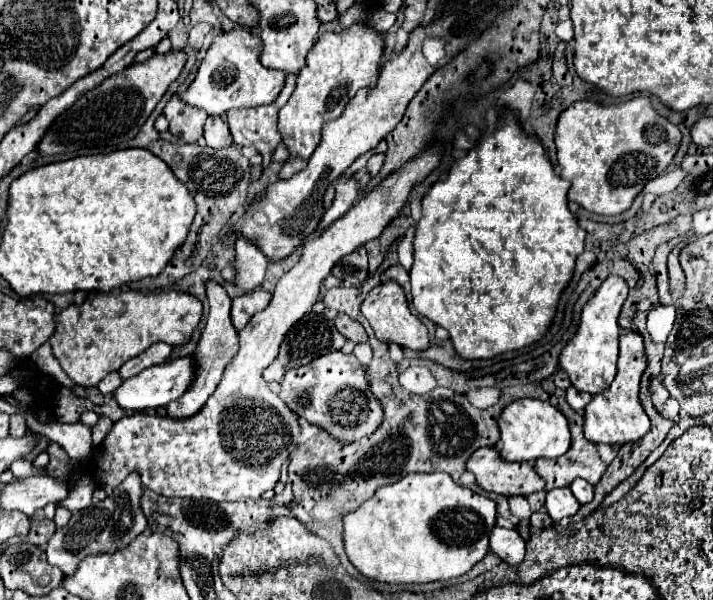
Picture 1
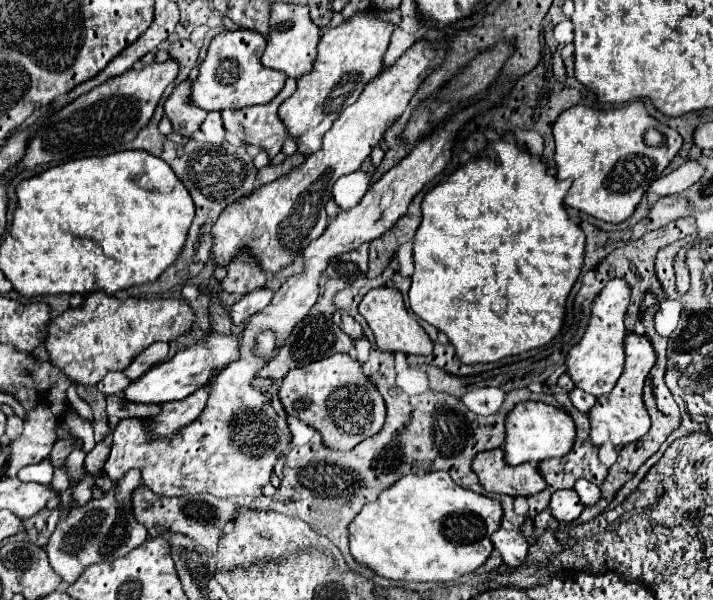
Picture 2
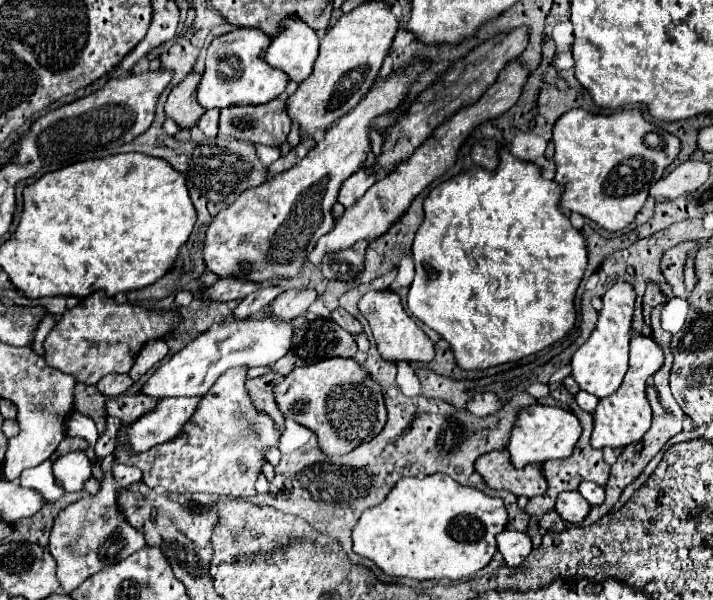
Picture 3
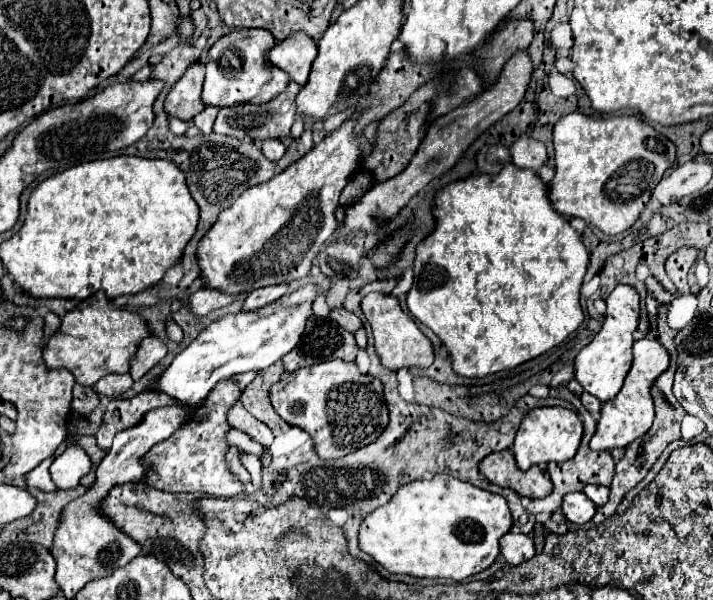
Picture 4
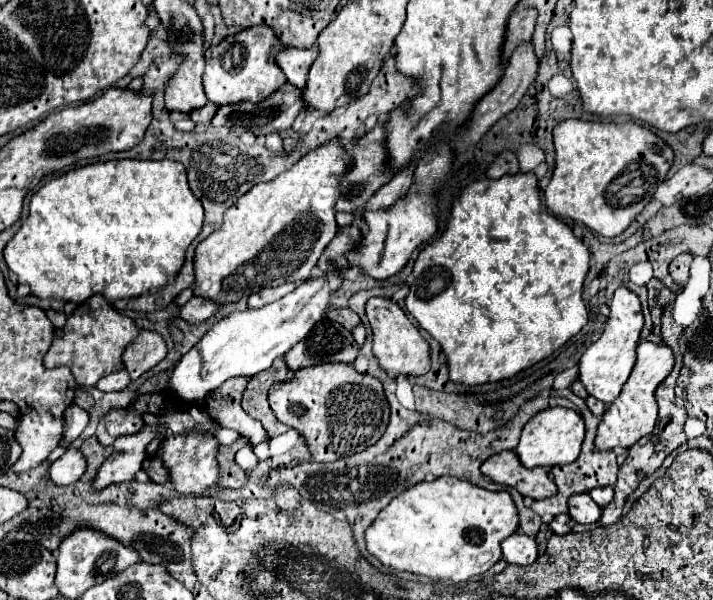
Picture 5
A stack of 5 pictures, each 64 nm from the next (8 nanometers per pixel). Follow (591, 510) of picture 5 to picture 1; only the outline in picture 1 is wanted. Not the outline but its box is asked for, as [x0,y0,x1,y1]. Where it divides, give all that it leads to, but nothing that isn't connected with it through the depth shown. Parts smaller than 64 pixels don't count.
[544,488,580,522]

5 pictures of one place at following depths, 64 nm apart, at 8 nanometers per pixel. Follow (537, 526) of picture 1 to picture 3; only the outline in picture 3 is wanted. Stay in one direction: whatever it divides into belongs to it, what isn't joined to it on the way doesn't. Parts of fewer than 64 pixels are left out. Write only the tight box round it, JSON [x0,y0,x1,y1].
[540,510,566,532]

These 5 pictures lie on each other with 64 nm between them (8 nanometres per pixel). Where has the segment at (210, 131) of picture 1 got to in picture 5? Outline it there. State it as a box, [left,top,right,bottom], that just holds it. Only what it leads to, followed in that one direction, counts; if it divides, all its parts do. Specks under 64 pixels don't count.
[190,102,218,124]

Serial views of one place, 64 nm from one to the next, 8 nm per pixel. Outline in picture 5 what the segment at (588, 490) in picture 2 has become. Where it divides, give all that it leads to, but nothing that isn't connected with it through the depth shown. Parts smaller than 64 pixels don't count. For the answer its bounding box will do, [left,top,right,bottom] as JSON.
[588,486,614,506]

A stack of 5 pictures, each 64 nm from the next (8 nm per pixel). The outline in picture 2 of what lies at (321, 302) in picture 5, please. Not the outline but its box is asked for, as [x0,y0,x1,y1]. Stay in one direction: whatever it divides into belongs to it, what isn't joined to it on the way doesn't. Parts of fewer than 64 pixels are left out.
[122,328,276,404]

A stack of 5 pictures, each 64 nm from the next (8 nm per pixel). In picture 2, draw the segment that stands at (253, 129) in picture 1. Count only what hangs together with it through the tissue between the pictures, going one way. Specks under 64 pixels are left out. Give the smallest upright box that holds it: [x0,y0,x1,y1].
[224,78,296,152]

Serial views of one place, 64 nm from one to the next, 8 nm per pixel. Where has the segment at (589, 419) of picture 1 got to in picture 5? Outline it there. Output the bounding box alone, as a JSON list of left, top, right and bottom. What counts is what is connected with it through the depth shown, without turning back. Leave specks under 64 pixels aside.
[594,342,674,450]

